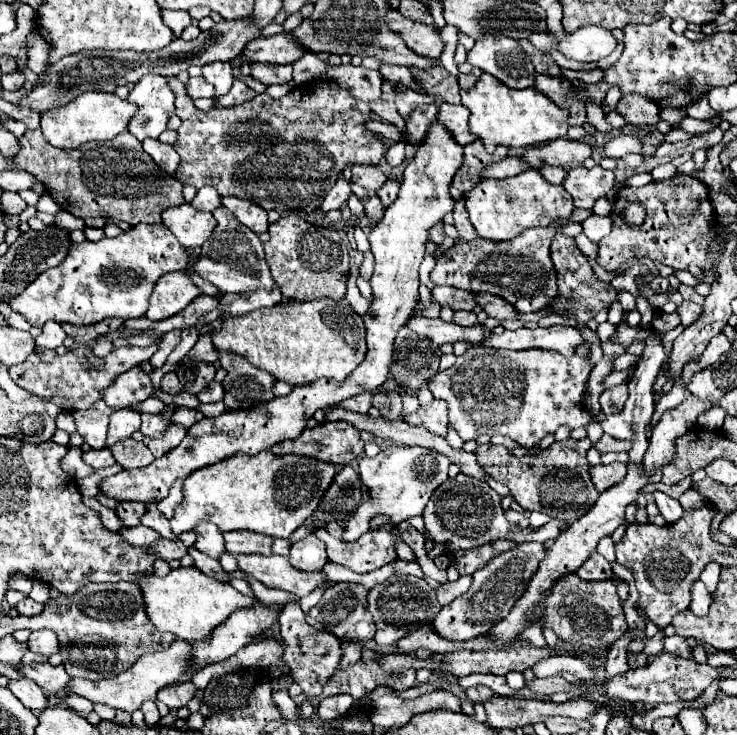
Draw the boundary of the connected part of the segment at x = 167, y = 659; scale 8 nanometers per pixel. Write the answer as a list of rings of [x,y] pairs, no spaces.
[[[175,640],[171,646],[153,652],[153,654],[145,654],[141,656],[133,668],[121,672],[121,676],[115,678],[107,678],[107,680],[99,680],[99,682],[91,682],[91,680],[77,680],[73,678],[73,684],[69,684],[69,692],[67,694],[79,694],[89,698],[93,704],[107,704],[125,712],[135,712],[141,708],[143,702],[151,700],[155,702],[155,692],[167,684],[175,684],[179,680],[181,674],[189,672],[195,666],[195,656],[193,656],[193,646],[189,642],[181,642]]]

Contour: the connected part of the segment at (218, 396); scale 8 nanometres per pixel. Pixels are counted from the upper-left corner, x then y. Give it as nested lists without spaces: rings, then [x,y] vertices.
[[[211,382],[207,384],[199,394],[197,394],[199,402],[219,402],[223,400],[223,386],[221,382]]]

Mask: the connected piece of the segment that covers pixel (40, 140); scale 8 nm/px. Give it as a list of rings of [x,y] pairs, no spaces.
[[[27,130],[25,136],[19,140],[21,152],[15,156],[15,164],[23,168],[25,172],[33,174],[37,180],[41,180],[47,188],[47,192],[53,196],[53,200],[69,214],[77,218],[93,218],[93,216],[103,216],[103,218],[115,218],[121,222],[127,222],[131,226],[139,222],[155,224],[161,222],[161,212],[169,206],[179,206],[185,202],[181,190],[183,186],[169,176],[167,172],[161,172],[161,168],[153,162],[153,158],[141,148],[141,142],[129,134],[127,130],[117,134],[111,140],[105,142],[89,142],[83,144],[81,148],[55,148],[51,146],[41,130]]]

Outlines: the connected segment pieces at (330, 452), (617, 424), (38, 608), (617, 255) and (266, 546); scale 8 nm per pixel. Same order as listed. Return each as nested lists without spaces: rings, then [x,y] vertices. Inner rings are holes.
[[[327,422],[305,428],[297,438],[283,440],[271,448],[273,454],[303,454],[333,464],[349,464],[363,454],[359,430],[347,422]]]
[[[653,340],[653,344],[649,344],[649,348],[643,350],[643,356],[641,360],[637,362],[637,368],[635,368],[635,374],[631,376],[629,380],[629,398],[625,402],[625,408],[619,412],[619,414],[611,414],[607,416],[605,420],[601,420],[601,428],[609,434],[609,436],[615,436],[615,438],[623,438],[623,440],[629,440],[631,442],[631,450],[627,452],[629,454],[629,466],[637,466],[641,464],[647,448],[649,448],[649,442],[647,442],[647,436],[645,436],[645,426],[649,424],[651,420],[651,414],[655,410],[655,404],[653,404],[653,394],[651,394],[651,388],[653,388],[653,382],[657,378],[657,372],[661,368],[665,360],[665,354],[663,354],[663,344],[657,344],[657,340]]]
[[[25,598],[23,602],[17,604],[17,610],[19,610],[19,614],[23,614],[23,616],[37,616],[37,614],[43,612],[43,604],[39,604],[39,602],[31,600],[31,598]]]
[[[675,174],[673,178],[651,182],[643,188],[619,188],[617,200],[613,204],[613,230],[599,242],[597,264],[607,272],[619,270],[627,260],[643,258],[649,262],[661,262],[675,270],[687,270],[691,264],[699,266],[701,270],[707,264],[709,244],[719,236],[717,232],[717,216],[709,200],[707,186],[693,176]],[[627,200],[641,200],[647,210],[647,218],[641,226],[631,228],[619,216]]]
[[[223,532],[225,550],[231,554],[271,554],[273,538],[257,532]]]

